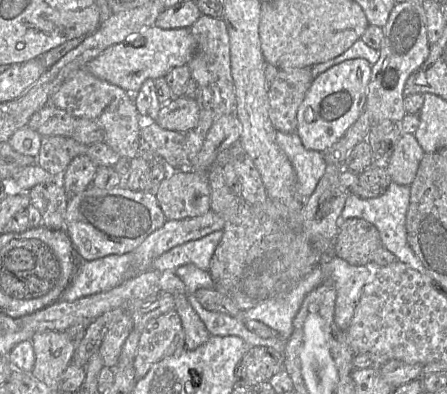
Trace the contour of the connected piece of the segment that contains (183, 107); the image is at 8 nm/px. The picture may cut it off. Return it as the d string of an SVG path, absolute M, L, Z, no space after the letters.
M185 96L174 98L162 106L155 122L164 129L186 133L198 125L200 111L197 100Z

